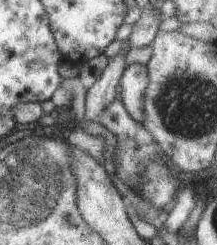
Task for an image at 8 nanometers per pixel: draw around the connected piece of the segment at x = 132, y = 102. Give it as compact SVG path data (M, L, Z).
M134 63L126 67L120 78L120 85L122 86L120 103L125 105L132 119L144 123L146 121L144 91L150 85L147 65Z

